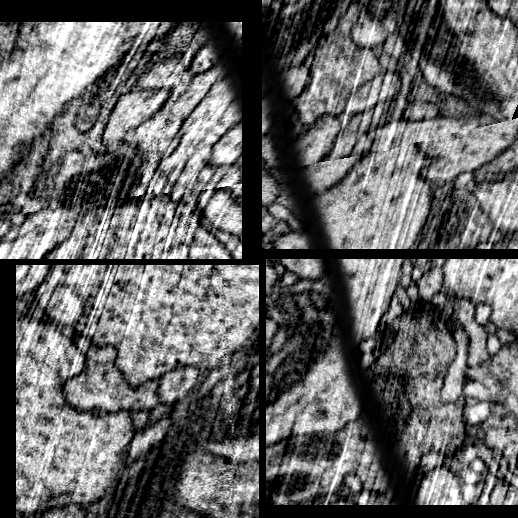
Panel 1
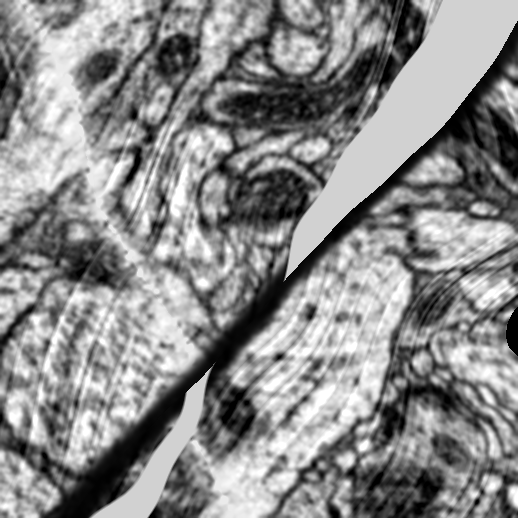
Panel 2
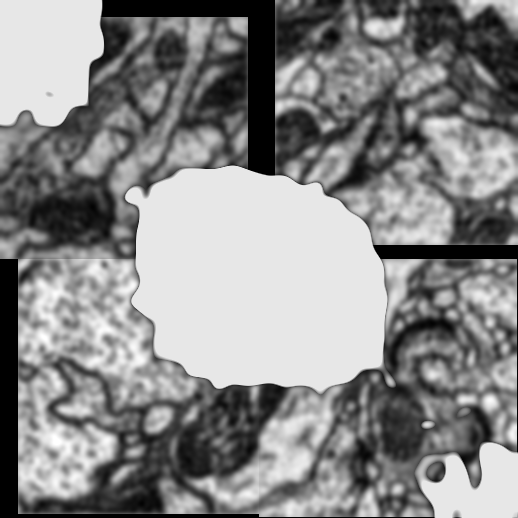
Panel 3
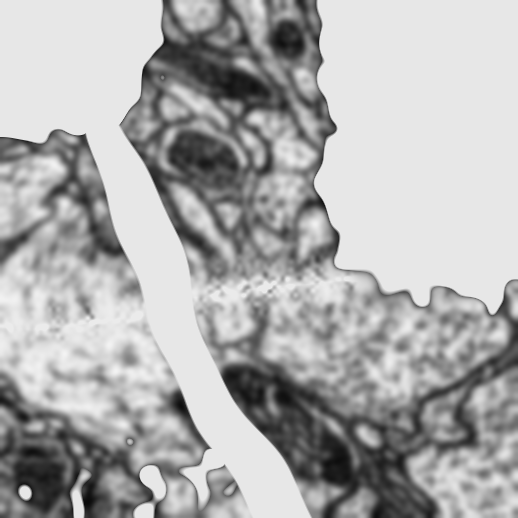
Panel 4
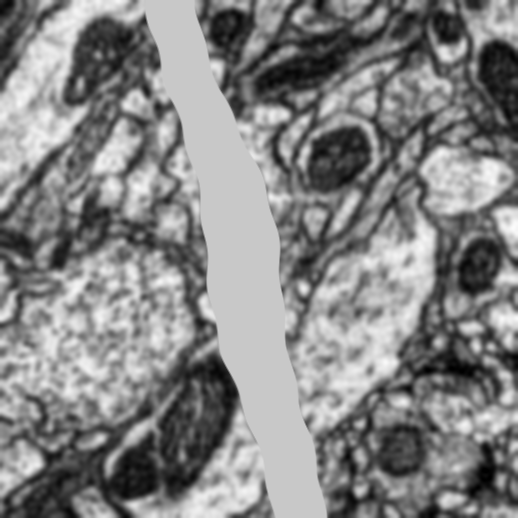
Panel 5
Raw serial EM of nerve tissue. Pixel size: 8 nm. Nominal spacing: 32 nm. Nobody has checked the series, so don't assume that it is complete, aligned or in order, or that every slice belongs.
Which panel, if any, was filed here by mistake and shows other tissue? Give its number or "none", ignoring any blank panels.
none

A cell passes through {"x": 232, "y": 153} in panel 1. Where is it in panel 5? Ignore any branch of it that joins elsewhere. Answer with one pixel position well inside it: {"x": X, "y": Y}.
{"x": 288, "y": 143}

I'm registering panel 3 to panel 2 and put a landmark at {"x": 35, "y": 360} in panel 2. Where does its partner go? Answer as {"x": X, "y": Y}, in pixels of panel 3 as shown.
{"x": 39, "y": 314}

